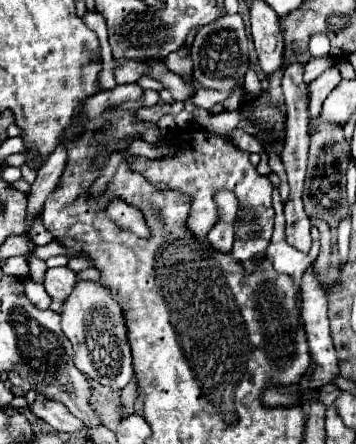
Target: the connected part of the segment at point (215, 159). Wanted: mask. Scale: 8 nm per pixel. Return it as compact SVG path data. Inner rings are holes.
M182 130L180 132L180 150L176 156L162 158L162 160L148 160L148 158L138 156L130 162L132 162L132 168L138 170L152 184L164 182L164 184L168 184L170 190L192 196L192 210L188 216L188 228L198 238L206 238L208 230L218 220L218 210L216 210L216 204L212 198L214 198L216 190L226 188L238 196L240 206L248 204L256 212L256 220L252 224L236 222L236 226L234 226L236 236L242 240L248 240L250 228L254 224L260 224L262 232L256 234L256 238L270 240L272 226L274 226L274 208L272 208L272 198L270 198L272 196L272 182L268 178L260 176L256 172L256 168L250 164L248 154L238 150L228 138L214 134L214 132L204 132L204 130Z

